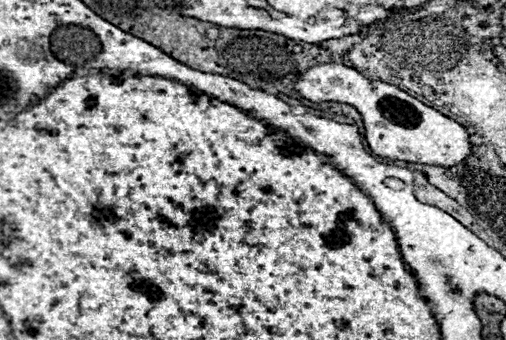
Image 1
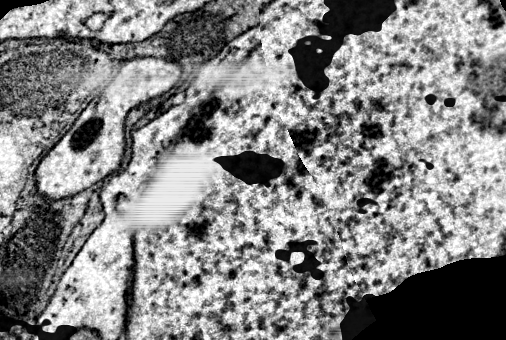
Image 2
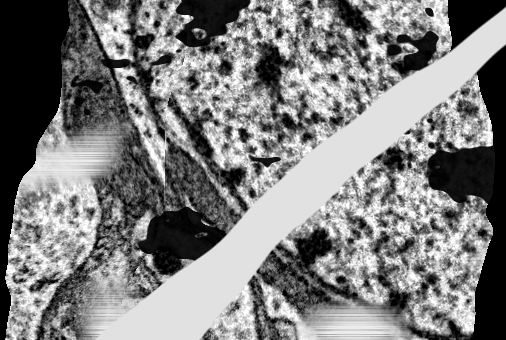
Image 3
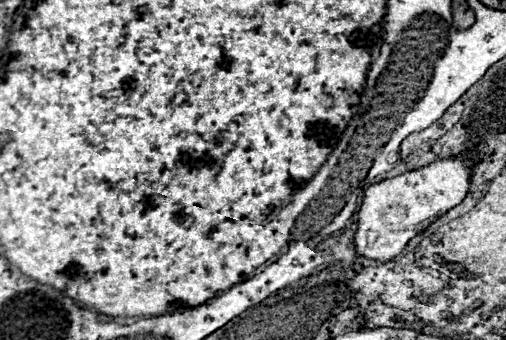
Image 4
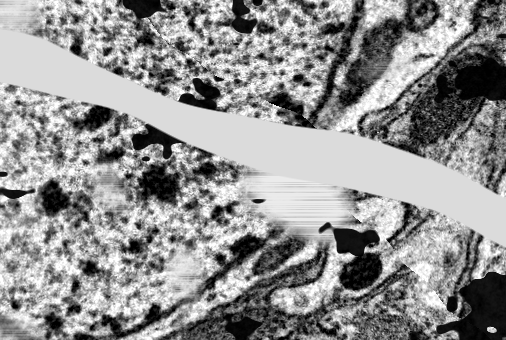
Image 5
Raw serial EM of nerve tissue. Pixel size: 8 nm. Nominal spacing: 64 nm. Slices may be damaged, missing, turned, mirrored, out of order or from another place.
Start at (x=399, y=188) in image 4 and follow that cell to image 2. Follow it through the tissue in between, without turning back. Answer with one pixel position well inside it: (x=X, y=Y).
(x=90, y=151)

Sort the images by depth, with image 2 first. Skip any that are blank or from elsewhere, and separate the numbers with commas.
2, 1, 5, 3, 4

